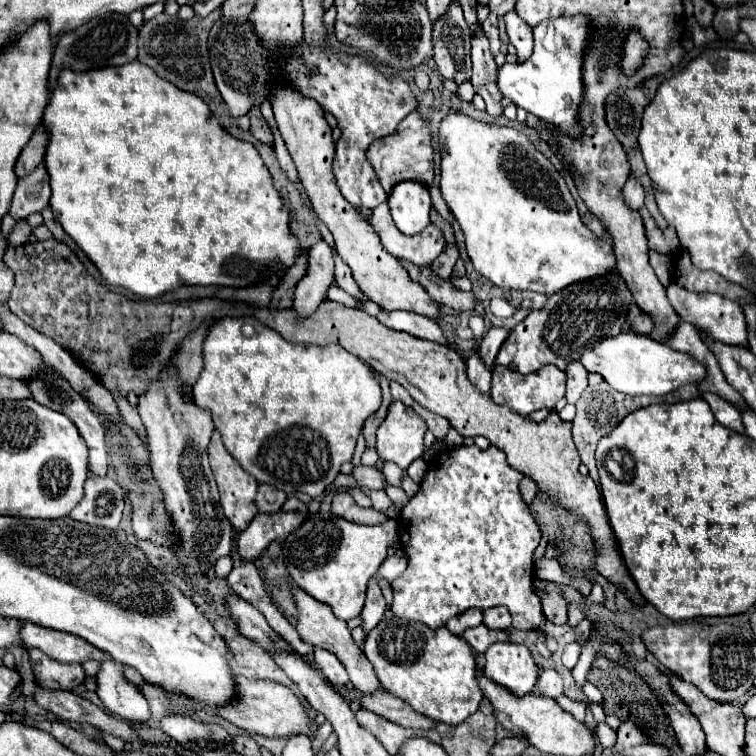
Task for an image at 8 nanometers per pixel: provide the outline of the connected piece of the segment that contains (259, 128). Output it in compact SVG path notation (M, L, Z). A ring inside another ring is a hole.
M255 106L255 108L251 108L247 116L249 116L249 120L251 120L251 134L253 134L257 140L265 142L265 144L273 144L271 130L269 130L269 126L265 124L265 120L261 118L259 108L257 108L257 106Z

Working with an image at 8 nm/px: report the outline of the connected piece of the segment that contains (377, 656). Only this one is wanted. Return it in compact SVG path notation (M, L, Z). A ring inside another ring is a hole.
M399 618L383 620L379 626L375 626L367 638L365 638L365 656L371 662L381 686L385 692L401 698L407 702L415 712L435 720L435 722L445 722L445 724L459 724L465 718L469 718L477 708L483 698L477 680L475 680L475 652L467 642L459 636L449 634L447 628L439 628L437 632L423 626L421 622L403 622Z

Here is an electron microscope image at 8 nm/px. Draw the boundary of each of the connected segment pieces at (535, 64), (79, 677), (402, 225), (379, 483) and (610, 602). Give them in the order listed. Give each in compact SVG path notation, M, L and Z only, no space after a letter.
M583 16L555 18L555 20L541 22L533 30L537 32L533 56L529 60L525 60L523 64L507 64L505 62L503 66L499 66L499 70L497 70L497 88L515 106L519 106L519 108L535 114L541 120L547 120L547 122L559 126L563 132L567 132L571 136L577 136L579 134L579 128L577 128L577 108L579 108L579 100L581 100L581 94L583 94L583 84L581 84L583 46L585 46L587 34L589 34L587 18L583 18Z
M31 648L29 658L31 658L33 672L37 676L37 684L41 684L43 688L71 690L73 686L85 680L85 672L81 664L61 664L57 660L51 660L39 648Z
M401 182L387 198L391 216L399 232L407 236L421 234L429 226L431 198L425 184Z
M357 466L351 476L355 478L355 482L361 486L361 488L369 488L369 490L379 490L379 488L385 488L385 476L381 470L377 468L371 468L371 466Z
M600 574L592 575L591 578L597 581L603 588L604 594L606 597L605 607L611 611L617 611L615 606L615 591L616 588L613 584L608 582L603 576Z

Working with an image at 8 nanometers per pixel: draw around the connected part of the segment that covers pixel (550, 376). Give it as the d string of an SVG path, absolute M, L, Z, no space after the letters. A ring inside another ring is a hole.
M495 366L491 398L495 404L499 404L499 406L505 404L517 414L531 414L541 408L553 410L557 400L561 400L565 396L565 382L567 382L567 376L557 366L543 366L541 370L531 372L531 374L519 374L517 370L511 370L507 366Z

